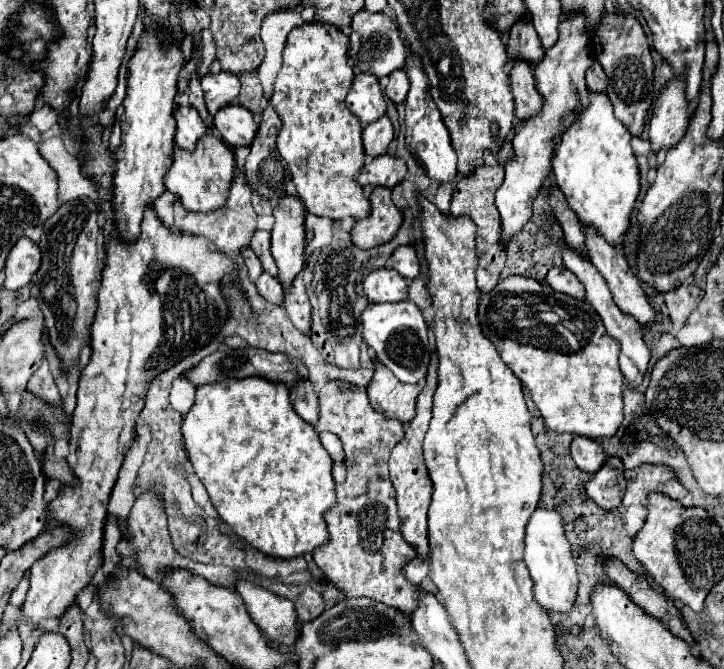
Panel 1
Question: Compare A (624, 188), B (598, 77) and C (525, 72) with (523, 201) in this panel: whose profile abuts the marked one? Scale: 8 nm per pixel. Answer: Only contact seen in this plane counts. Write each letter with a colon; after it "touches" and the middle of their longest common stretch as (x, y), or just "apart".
A: touches (565, 128)
B: touches (585, 75)
C: touches (539, 94)

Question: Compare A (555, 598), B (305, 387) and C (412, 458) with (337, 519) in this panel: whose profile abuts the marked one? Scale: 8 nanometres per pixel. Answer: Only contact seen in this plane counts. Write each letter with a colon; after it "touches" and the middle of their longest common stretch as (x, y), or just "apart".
A: apart
B: touches (318, 409)
C: touches (395, 497)

